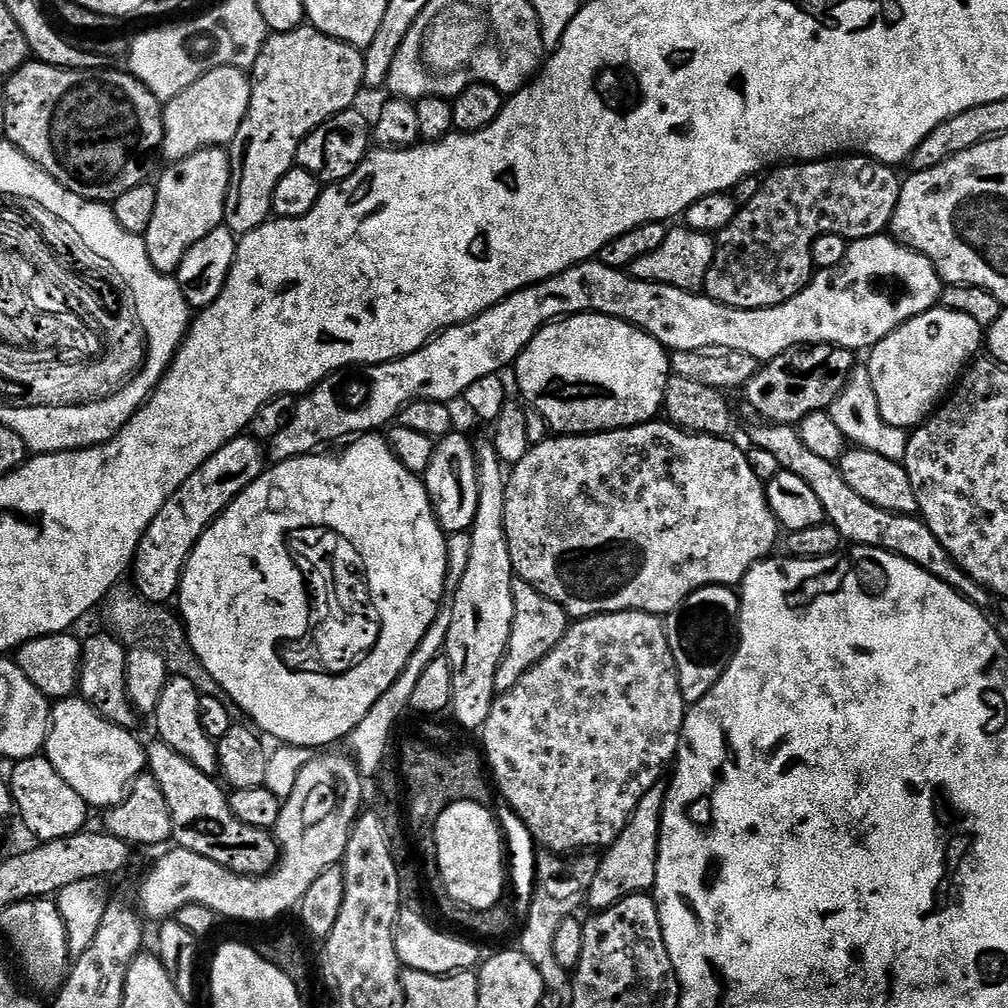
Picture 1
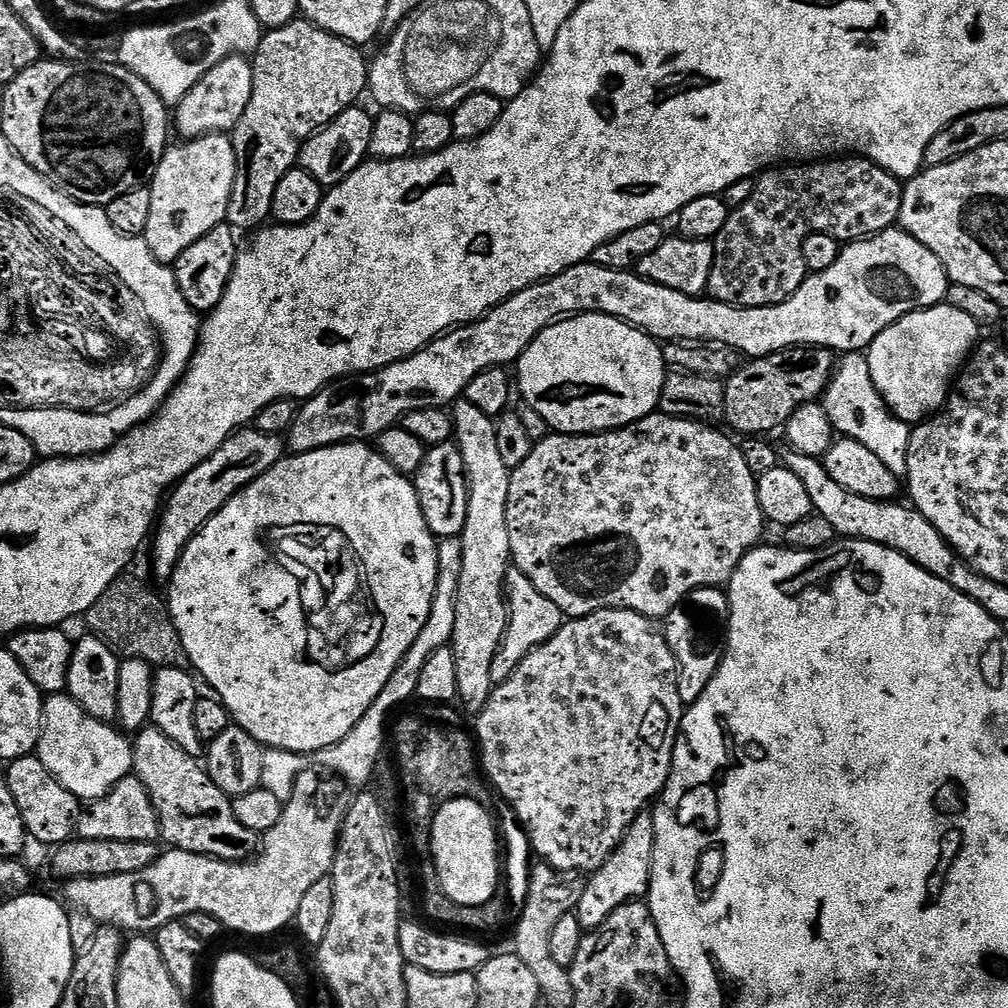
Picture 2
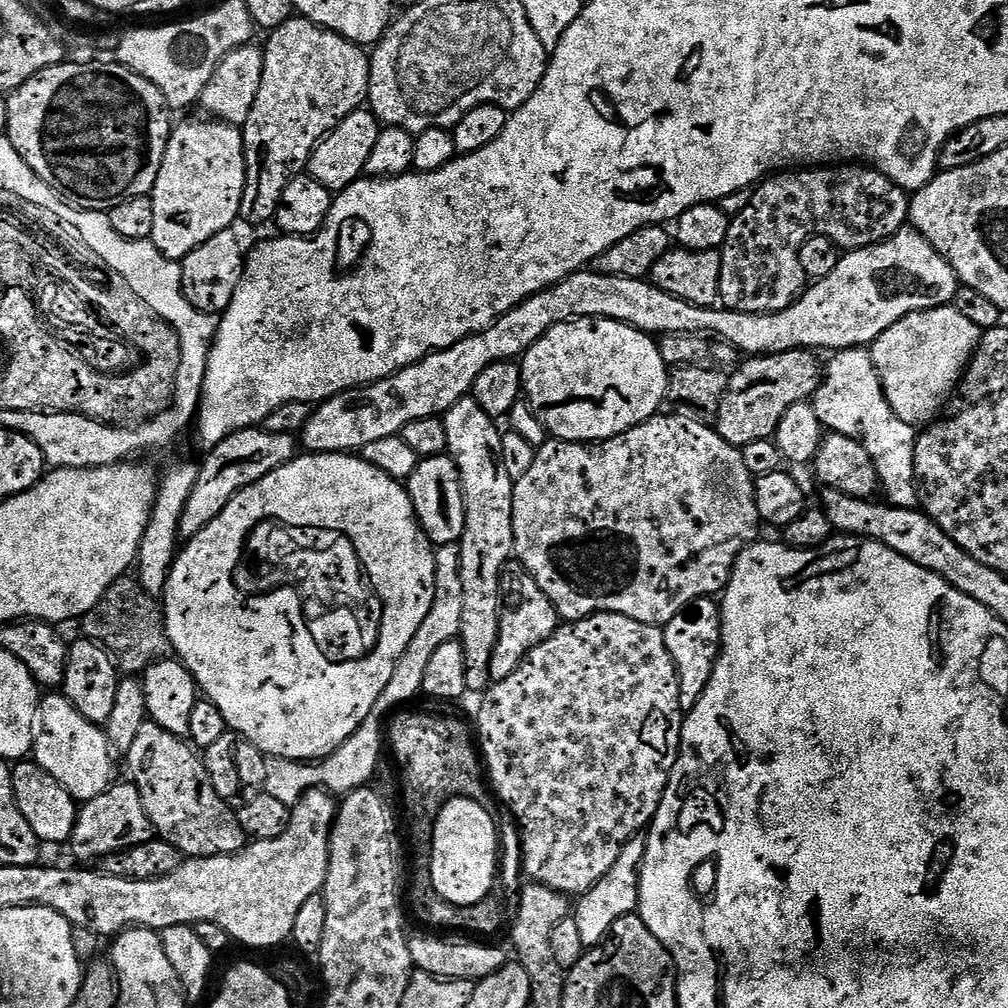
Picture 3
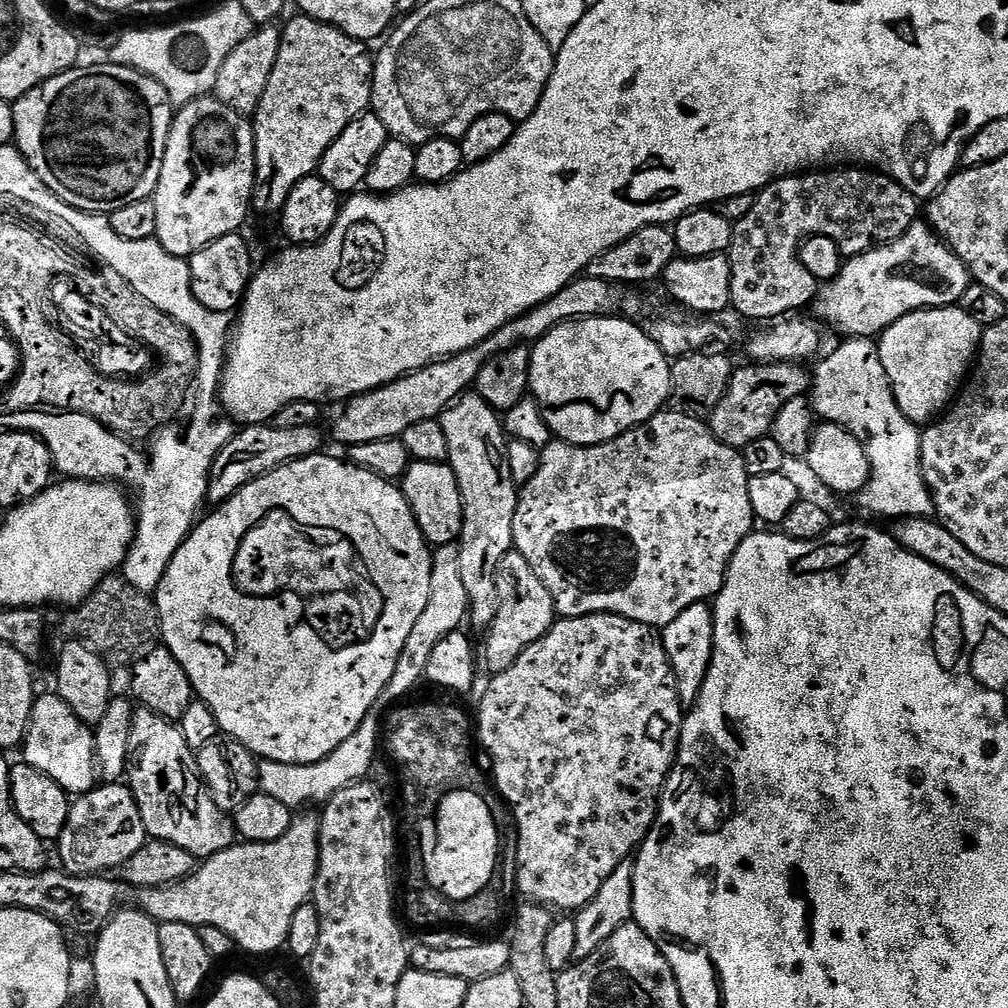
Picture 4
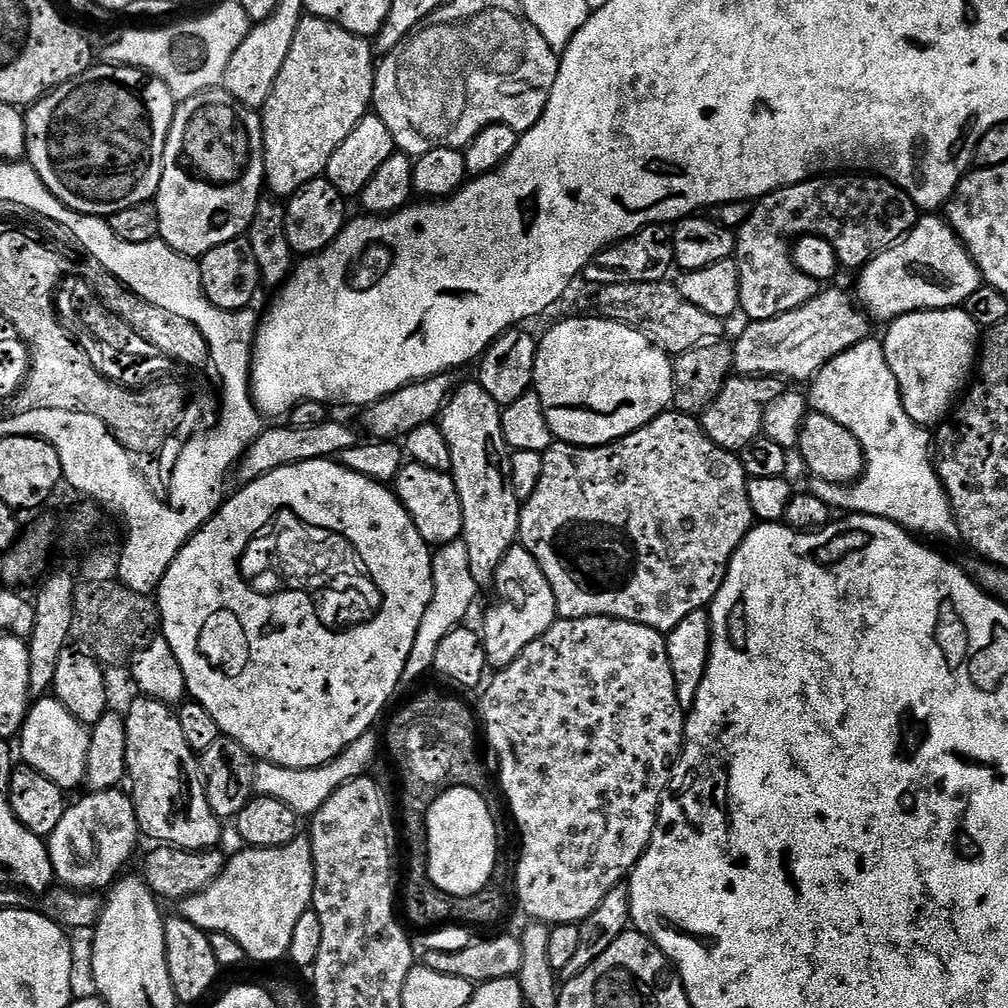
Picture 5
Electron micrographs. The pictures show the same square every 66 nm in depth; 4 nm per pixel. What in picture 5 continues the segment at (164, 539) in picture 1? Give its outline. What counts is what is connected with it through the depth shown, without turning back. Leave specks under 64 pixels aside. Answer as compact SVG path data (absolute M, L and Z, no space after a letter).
M329 418L323 424L314 426L310 430L298 430L291 426L284 428L265 427L252 444L249 444L247 451L238 461L235 469L240 482L256 480L259 476L270 474L282 466L290 466L298 462L310 462L311 460L323 460L325 458L339 457L340 453L350 450L358 443L356 432L348 424L343 424L340 420Z

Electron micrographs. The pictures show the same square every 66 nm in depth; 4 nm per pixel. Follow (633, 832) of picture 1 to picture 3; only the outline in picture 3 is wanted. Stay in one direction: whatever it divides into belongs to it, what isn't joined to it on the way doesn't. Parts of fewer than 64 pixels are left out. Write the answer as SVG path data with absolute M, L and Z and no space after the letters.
M638 835L618 854L618 862L610 866L610 870L588 892L579 897L574 904L574 915L578 922L578 934L582 938L585 949L595 948L608 937L608 932L618 922L618 918L633 915L640 906L640 871L647 854L648 841Z

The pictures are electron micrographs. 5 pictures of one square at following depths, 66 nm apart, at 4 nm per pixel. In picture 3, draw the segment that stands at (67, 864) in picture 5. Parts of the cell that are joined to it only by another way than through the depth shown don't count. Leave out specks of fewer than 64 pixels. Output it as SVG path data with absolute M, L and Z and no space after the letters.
M113 782L105 792L98 794L98 798L90 798L79 805L70 841L70 849L80 859L77 861L94 862L153 839L152 823L146 814L146 806L142 806L142 794L138 794L130 782L120 783Z

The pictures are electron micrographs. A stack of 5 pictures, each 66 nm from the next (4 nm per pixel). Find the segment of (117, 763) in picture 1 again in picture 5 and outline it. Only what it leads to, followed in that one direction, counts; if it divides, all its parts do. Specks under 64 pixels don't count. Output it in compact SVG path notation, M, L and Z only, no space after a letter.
M48 694L31 705L24 725L20 727L18 741L20 752L24 755L23 763L27 767L38 770L46 778L50 778L58 787L65 790L81 787L86 770L86 758L90 750L89 729L62 706L55 695Z

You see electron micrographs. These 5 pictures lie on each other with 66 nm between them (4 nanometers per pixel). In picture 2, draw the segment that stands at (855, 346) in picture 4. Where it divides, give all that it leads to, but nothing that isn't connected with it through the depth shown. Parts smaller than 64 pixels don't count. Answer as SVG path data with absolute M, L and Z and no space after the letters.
M863 351L850 352L839 357L832 380L822 397L822 405L835 431L841 437L862 442L862 446L872 451L895 476L903 477L907 473L912 428L898 419L886 406L882 394L878 394L878 386L874 386L874 378L870 376L870 362Z

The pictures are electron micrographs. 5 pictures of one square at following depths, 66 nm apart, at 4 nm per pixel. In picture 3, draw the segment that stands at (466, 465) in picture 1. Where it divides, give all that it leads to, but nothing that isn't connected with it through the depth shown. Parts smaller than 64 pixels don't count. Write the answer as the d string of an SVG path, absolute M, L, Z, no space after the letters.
M425 456L406 481L408 497L416 511L416 521L433 545L459 544L466 526L466 502L460 471L451 456Z

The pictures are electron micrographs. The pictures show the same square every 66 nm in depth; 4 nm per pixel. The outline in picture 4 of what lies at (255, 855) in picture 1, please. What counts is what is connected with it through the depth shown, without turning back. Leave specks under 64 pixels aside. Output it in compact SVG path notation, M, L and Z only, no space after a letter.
M137 707L132 713L126 783L138 802L138 814L142 816L142 822L151 839L170 842L197 858L213 856L237 843L233 817L223 812L212 800L207 786L200 779L196 753L190 750L190 746L186 746L186 738L182 738L182 730L173 721L164 720L149 708Z

